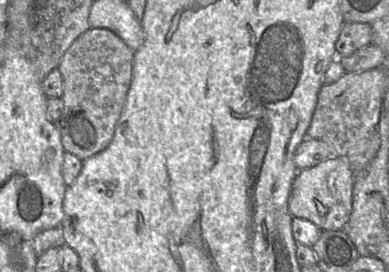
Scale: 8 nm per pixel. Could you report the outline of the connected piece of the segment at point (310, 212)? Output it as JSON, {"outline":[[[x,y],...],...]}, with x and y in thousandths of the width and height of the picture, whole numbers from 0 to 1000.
{"outline":[[[859,577],[799,618],[769,625],[740,728],[751,798],[794,809],[825,846],[879,846],[905,776],[910,636],[884,581]]]}

